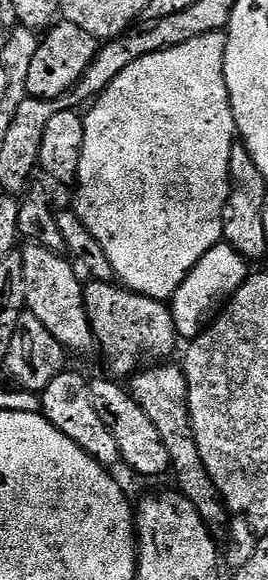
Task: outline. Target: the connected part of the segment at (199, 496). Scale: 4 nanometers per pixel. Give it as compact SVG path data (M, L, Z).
M154 363L151 364L154 365L151 369L146 367L133 374L132 380L129 382L131 385L128 385L129 392L132 394L134 401L140 403L144 415L148 415L148 419L152 419L152 424L155 425L156 431L160 431L160 439L164 439L164 447L168 447L168 459L170 460L172 477L178 480L178 485L176 485L177 492L182 493L192 502L196 507L196 511L204 518L207 525L217 527L217 525L223 524L222 526L225 526L228 521L228 510L222 498L218 496L218 489L212 483L212 479L204 467L204 459L200 459L200 451L196 447L196 435L190 426L186 372L182 369L181 364L166 364L170 363Z

